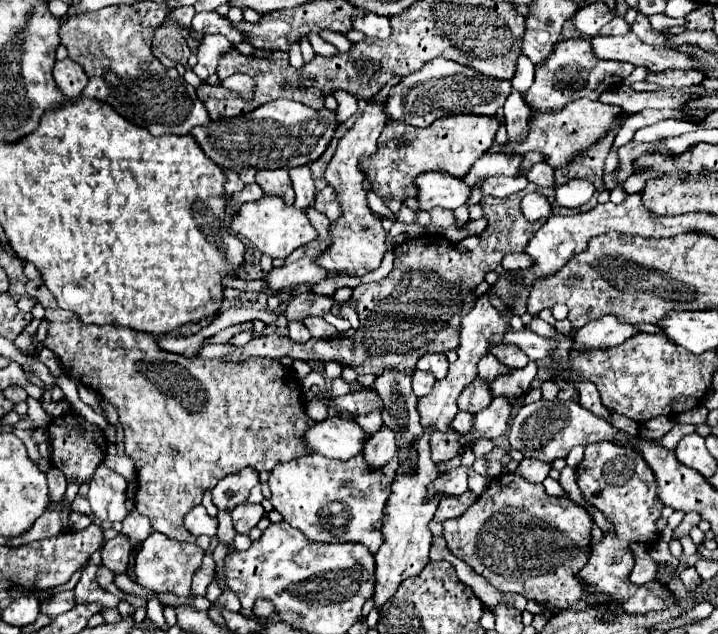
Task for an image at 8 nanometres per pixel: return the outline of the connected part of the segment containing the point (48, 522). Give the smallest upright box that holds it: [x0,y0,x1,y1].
[8,511,68,545]

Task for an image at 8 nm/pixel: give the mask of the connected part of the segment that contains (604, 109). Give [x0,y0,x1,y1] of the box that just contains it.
[488,99,620,167]

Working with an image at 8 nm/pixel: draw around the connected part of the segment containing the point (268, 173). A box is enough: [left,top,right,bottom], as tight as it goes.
[256,169,294,205]

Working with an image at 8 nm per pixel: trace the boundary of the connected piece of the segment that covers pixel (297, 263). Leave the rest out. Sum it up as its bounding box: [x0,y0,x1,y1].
[264,207,330,293]

